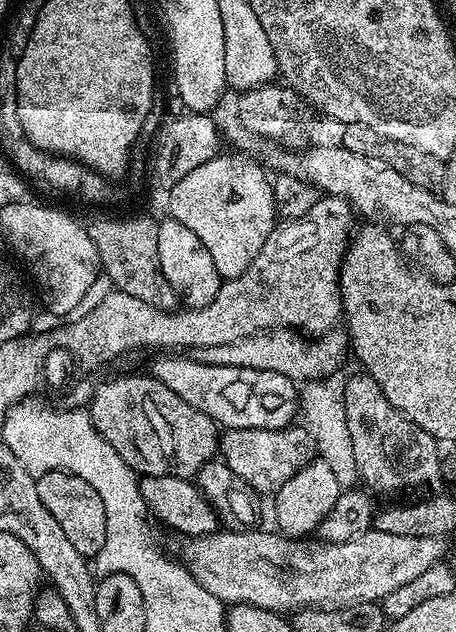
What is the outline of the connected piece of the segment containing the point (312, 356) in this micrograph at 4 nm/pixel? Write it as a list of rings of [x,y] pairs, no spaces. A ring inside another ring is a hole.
[[[273,328],[271,332],[255,332],[253,336],[238,338],[238,342],[228,342],[226,346],[197,348],[195,349],[194,356],[195,359],[210,366],[238,366],[239,368],[249,368],[250,370],[274,370],[274,374],[282,374],[286,378],[290,378],[293,383],[298,384],[337,375],[341,371],[340,366],[350,350],[350,341],[345,331],[338,331],[328,331],[319,337],[317,342],[320,343],[308,345],[306,342],[308,340],[299,331],[291,328]]]

